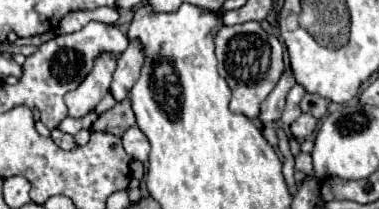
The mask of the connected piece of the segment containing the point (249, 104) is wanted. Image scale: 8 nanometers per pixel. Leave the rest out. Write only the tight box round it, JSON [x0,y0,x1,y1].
[215,22,283,120]

